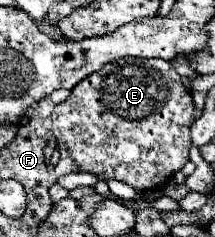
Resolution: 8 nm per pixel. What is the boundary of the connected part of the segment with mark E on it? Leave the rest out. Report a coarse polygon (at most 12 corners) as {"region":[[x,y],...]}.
{"region":[[125,57],[53,109],[79,171],[139,193],[189,161],[191,93]]}

